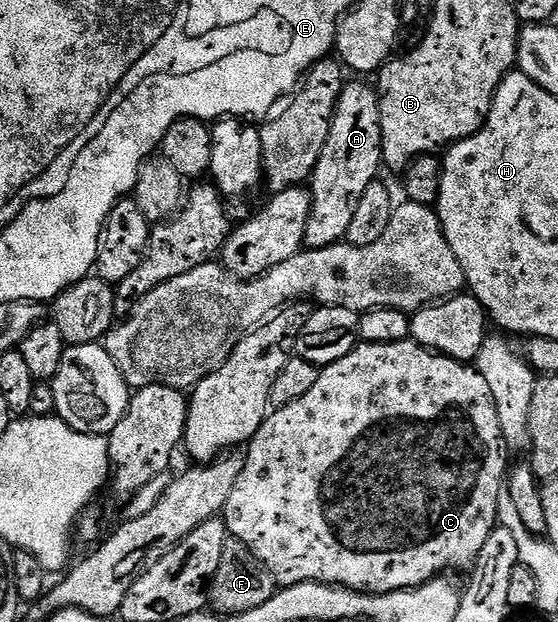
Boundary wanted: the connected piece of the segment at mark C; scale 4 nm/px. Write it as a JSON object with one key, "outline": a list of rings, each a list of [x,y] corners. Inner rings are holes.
{"outline":[[[411,339],[399,341],[398,343],[390,343],[389,345],[361,343],[350,351],[350,355],[346,355],[334,363],[323,366],[320,370],[318,383],[314,383],[314,388],[307,395],[302,395],[302,399],[294,399],[294,403],[273,408],[269,412],[268,419],[264,422],[264,428],[260,430],[260,434],[257,437],[252,438],[250,444],[247,446],[242,475],[238,475],[238,483],[234,483],[234,491],[230,491],[230,499],[224,504],[222,520],[228,526],[229,534],[241,541],[256,556],[257,561],[275,577],[277,586],[280,587],[319,583],[351,589],[358,593],[397,593],[403,589],[416,589],[419,585],[425,585],[427,581],[435,581],[441,575],[447,574],[444,573],[447,569],[471,570],[476,564],[477,557],[480,556],[482,547],[486,547],[486,539],[484,537],[484,475],[488,473],[488,469],[501,469],[505,474],[510,469],[508,457],[504,454],[504,445],[499,439],[500,433],[496,429],[499,425],[502,425],[501,418],[497,415],[496,400],[492,393],[488,391],[486,379],[480,374],[479,369],[473,367],[471,364],[463,361],[455,361],[449,357],[442,357],[439,353],[433,353],[432,350],[416,344]]]}

